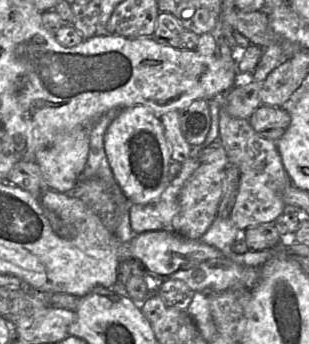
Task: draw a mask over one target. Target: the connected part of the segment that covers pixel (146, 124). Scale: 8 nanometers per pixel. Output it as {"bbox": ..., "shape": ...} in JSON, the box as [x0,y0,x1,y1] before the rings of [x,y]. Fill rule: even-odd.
{"bbox":[104,106,173,204],"shape":[[[146,106],[121,109],[104,135],[108,163],[123,193],[135,204],[150,204],[159,199],[171,181],[169,163],[173,159],[162,123]]]}

